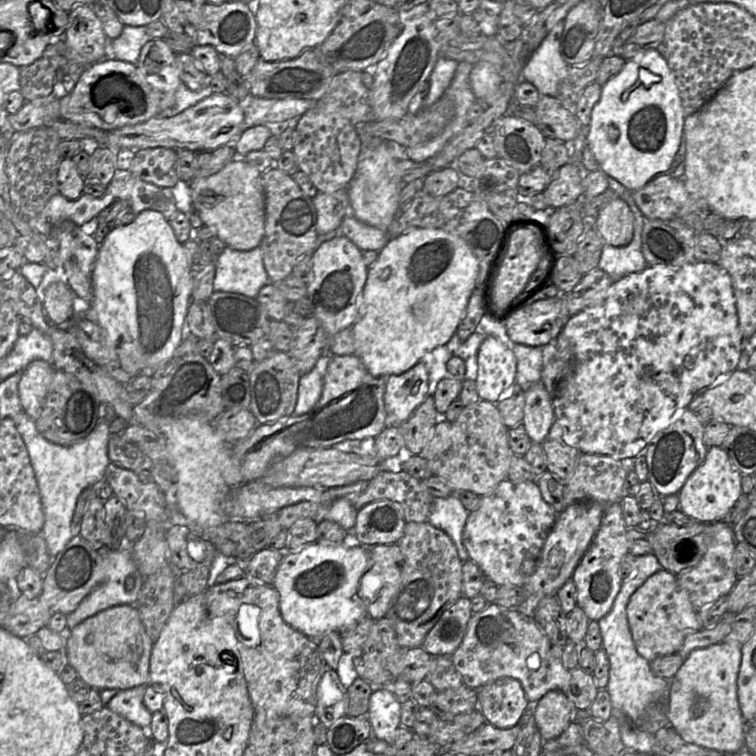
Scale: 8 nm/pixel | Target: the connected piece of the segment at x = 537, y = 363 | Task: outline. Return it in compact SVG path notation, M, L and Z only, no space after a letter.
M514 343L513 353L517 359L515 383L526 391L541 380L544 365L542 346Z

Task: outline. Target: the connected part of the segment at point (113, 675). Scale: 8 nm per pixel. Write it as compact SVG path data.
M117 605L100 611L61 635L65 637L67 662L91 689L126 690L149 685L150 656L154 643L133 605Z

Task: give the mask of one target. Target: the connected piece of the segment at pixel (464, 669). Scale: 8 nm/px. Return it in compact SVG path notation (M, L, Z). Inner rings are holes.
M490 603L478 613L473 613L460 646L451 655L451 660L461 674L463 683L472 689L511 677L517 679L530 703L536 704L547 692L561 690L566 694L570 683L570 673L562 662L563 647L555 644L542 630L534 618L521 614L517 609L505 608Z

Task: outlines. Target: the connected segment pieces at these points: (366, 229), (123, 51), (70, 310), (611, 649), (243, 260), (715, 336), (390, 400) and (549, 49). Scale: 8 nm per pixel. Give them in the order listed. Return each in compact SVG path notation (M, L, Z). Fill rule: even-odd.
M351 213L344 217L340 226L340 233L349 238L362 251L380 252L389 241L386 231L359 221Z
M124 25L120 36L109 42L109 55L105 58L137 65L142 47L151 39L146 26Z
M63 282L50 284L44 292L44 309L55 325L65 323L74 317L75 294Z
M653 553L636 556L630 574L622 580L611 610L597 621L602 636L602 648L609 659L609 680L606 690L609 692L612 708L622 711L631 720L639 720L646 709L654 703L666 702L668 705L670 681L654 675L649 662L637 653L626 613L631 595L651 575L661 569L664 568Z
M261 246L249 251L226 247L216 260L214 291L238 293L255 299L261 288L269 283Z
M696 261L680 268L648 265L640 272L633 272L613 281L601 303L590 305L570 316L555 339L557 344L562 344L563 340L569 344L572 353L572 366L569 373L556 385L553 394L553 409L555 420L562 428L564 441L578 449L580 453L607 455L618 460L635 459L644 452L648 443L659 431L679 418L695 396L716 387L729 378L727 374L732 374L737 369L746 340L739 328L731 277L726 269L717 263Z
M420 361L403 374L382 377L386 380L384 403L389 424L401 425L425 400L428 376L426 365Z
M559 21L540 45L524 61L521 78L534 85L540 95L557 97L561 81L569 65L560 54L560 39L565 21Z

